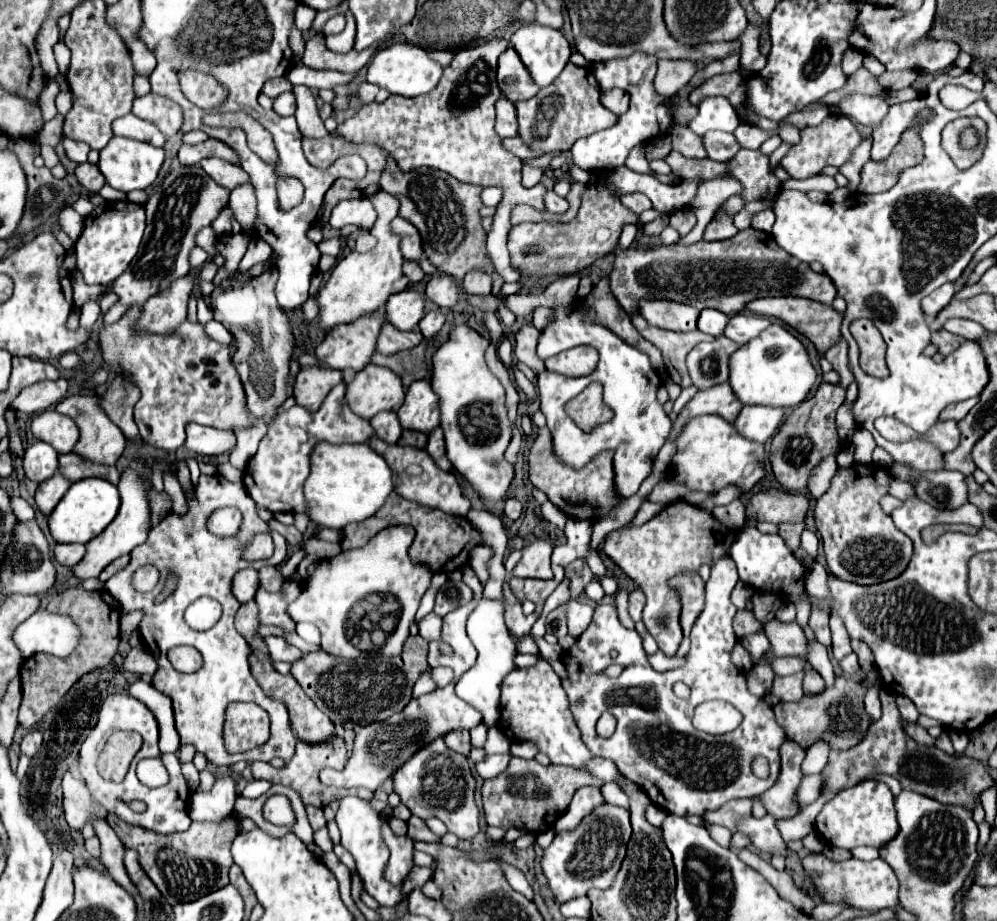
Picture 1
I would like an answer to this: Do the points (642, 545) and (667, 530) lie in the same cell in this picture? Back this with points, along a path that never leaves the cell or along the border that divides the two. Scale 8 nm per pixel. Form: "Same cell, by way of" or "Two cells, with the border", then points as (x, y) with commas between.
Same cell, by way of (645, 546)

